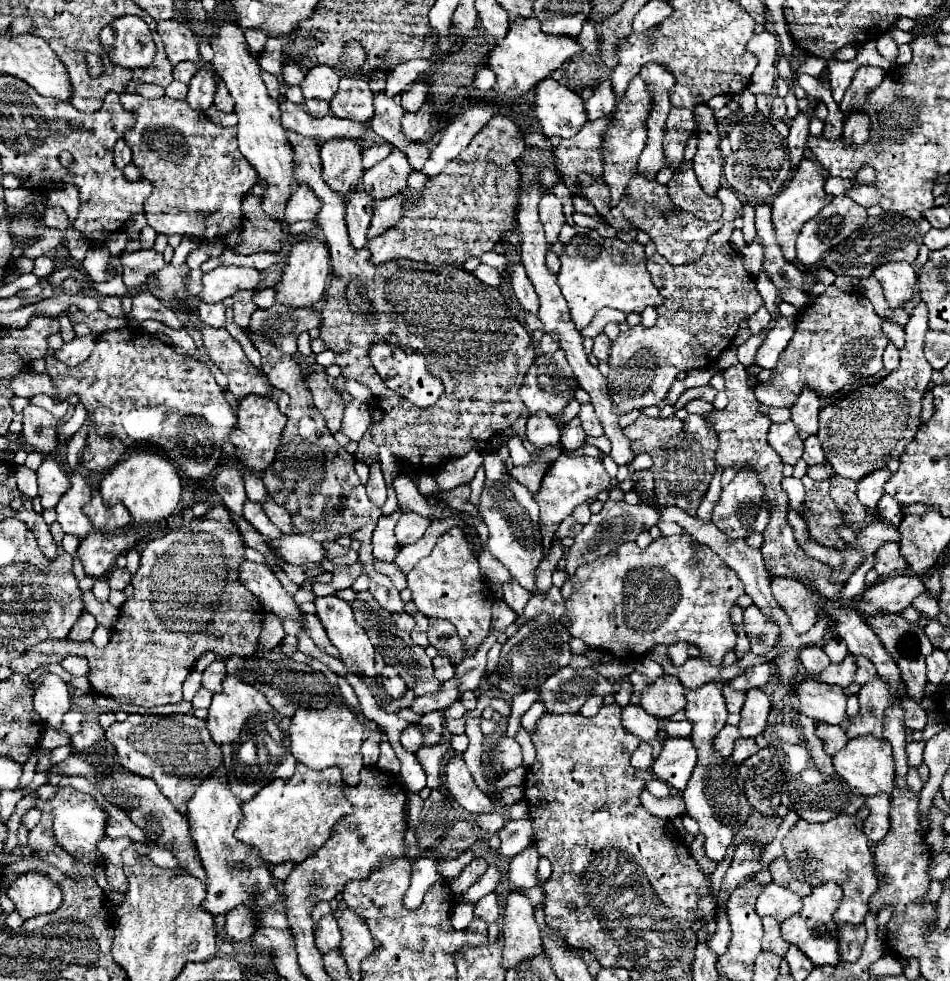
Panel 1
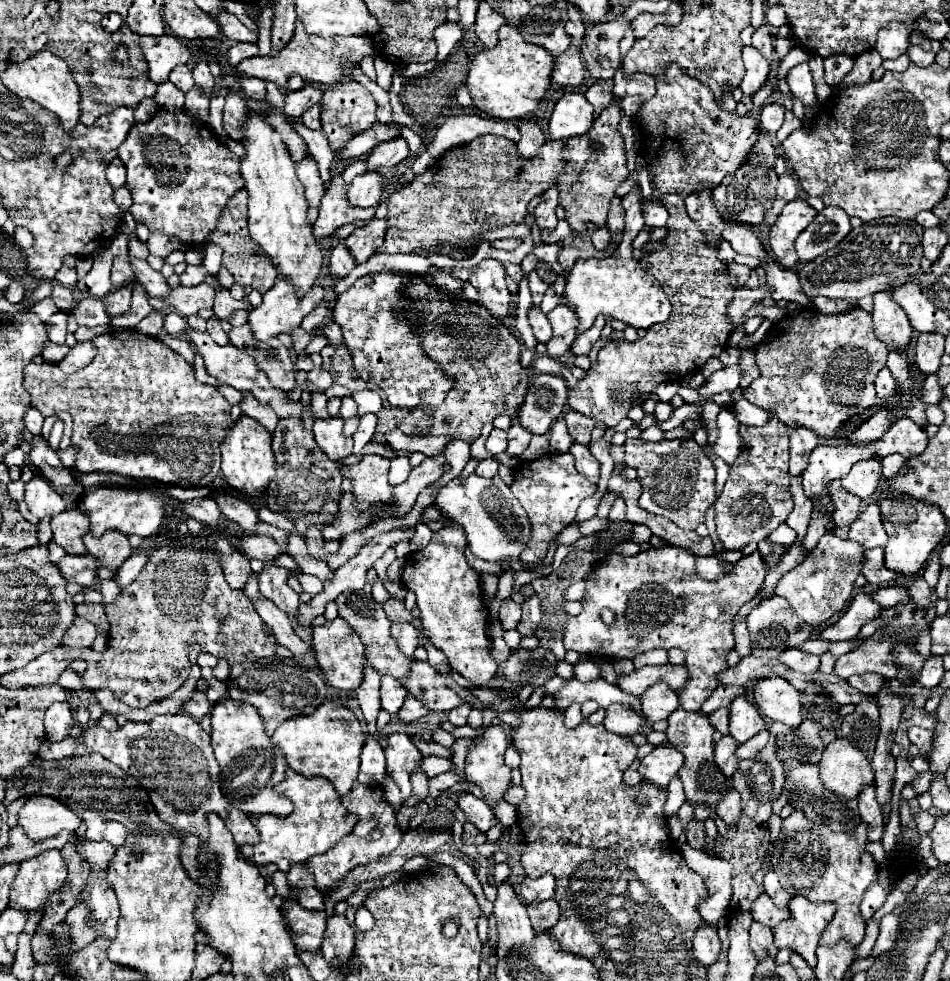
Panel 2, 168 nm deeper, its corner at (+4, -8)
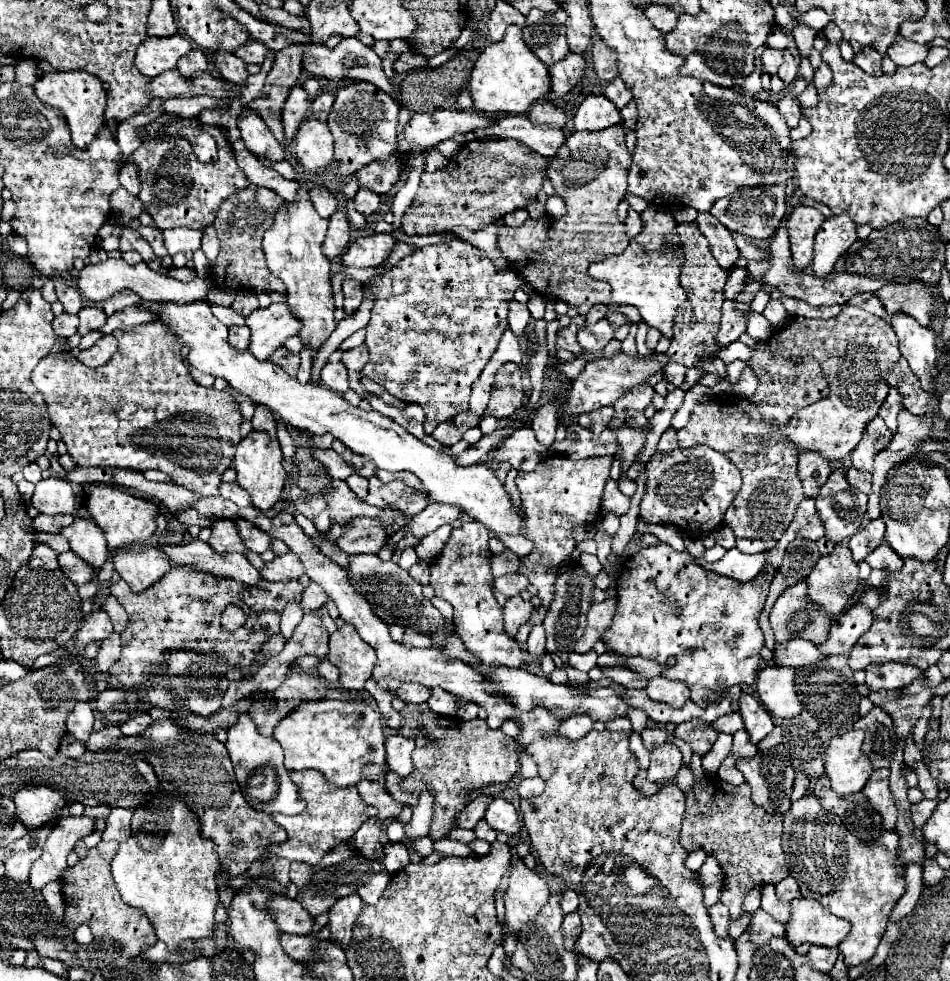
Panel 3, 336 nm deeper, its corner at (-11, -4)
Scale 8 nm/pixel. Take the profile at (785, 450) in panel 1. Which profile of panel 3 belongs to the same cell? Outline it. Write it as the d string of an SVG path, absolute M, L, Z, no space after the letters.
M768 348L754 352L748 366L754 368L756 376L760 378L758 390L750 398L740 398L736 394L718 394L708 404L698 404L692 410L688 424L678 430L678 446L690 448L696 444L704 444L714 448L716 452L730 458L742 474L742 488L738 496L732 500L724 514L724 522L734 530L736 538L752 538L752 540L780 540L784 530L788 528L796 506L804 500L804 486L798 478L798 452L790 440L784 440L782 428L788 424L790 416L798 410L813 404L828 395L828 382L824 378L820 366L810 356L802 362L784 360L780 356L772 356Z

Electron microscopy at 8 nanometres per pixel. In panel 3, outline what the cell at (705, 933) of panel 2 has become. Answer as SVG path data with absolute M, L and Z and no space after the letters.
M718 902L718 904L714 904L712 908L708 908L708 914L710 914L710 918L712 918L716 936L720 936L720 938L728 938L728 924L730 924L728 908L726 908L722 902Z

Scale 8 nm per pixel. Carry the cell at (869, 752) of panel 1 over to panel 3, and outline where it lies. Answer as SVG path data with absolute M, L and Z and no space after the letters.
M850 730L842 736L832 738L830 746L824 752L826 774L832 782L832 790L838 794L862 792L870 774L872 762L862 752L864 732Z

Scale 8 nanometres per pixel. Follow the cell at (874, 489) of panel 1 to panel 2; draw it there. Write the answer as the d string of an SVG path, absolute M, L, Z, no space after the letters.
M871 456L867 460L853 464L851 472L841 478L841 484L845 486L845 490L865 500L877 492L879 480L881 480L881 462L877 456Z

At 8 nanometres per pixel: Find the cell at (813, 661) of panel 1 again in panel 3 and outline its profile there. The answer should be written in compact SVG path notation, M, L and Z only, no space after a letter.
M796 638L796 640L790 640L786 646L776 644L774 660L782 666L800 668L800 666L808 666L808 664L816 664L816 662L824 660L824 654L808 640Z

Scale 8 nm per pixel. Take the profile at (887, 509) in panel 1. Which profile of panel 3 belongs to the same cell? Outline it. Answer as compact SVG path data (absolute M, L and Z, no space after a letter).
M876 518L870 520L868 526L862 526L850 540L848 540L848 548L852 550L852 556L856 562L862 562L866 558L866 554L870 554L874 548L878 548L880 544L884 544L884 518Z

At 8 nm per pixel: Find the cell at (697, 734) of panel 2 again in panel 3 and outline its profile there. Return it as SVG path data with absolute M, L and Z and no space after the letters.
M688 720L688 722L682 722L680 726L676 726L674 736L688 742L694 754L706 756L712 750L712 746L714 746L714 742L718 738L718 732L708 722Z

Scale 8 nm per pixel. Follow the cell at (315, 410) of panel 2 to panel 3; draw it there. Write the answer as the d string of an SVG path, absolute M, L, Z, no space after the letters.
M200 300L190 306L176 306L176 304L162 304L162 308L152 308L158 320L170 326L170 330L190 346L188 360L194 368L208 372L216 378L224 378L236 390L244 392L258 404L266 404L274 410L286 424L292 428L302 428L312 434L330 432L334 438L342 440L352 452L368 456L374 460L376 468L382 470L410 470L414 472L422 484L426 486L430 498L434 502L458 506L462 512L472 516L476 522L484 524L494 536L518 536L524 528L524 506L514 506L506 486L496 478L494 470L488 464L474 464L468 468L456 466L452 456L440 454L438 450L426 446L416 436L406 432L400 424L392 418L382 416L380 412L366 412L348 404L338 392L326 390L320 384L300 384L296 378L290 378L278 364L270 360L256 360L252 352L236 352L228 344L228 326L224 326L214 314L210 312L210 302Z

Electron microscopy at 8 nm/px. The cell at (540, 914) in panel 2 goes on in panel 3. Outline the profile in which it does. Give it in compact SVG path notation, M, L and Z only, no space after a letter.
M570 912L570 914L564 916L562 932L566 936L566 948L574 950L574 940L580 934L580 916L578 916L578 912Z

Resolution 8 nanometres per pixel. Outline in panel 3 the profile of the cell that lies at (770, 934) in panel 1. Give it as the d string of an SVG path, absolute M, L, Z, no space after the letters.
M758 908L750 922L750 936L752 936L754 944L764 946L764 944L768 944L768 940L772 940L776 936L784 936L784 924L772 920L772 916L768 916L764 910Z

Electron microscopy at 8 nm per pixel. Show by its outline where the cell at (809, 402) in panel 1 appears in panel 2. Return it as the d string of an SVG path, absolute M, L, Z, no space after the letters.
M793 428L789 430L791 436L791 460L789 460L789 476L801 476L809 464L811 452L819 446L819 438L813 436L813 432L805 428Z

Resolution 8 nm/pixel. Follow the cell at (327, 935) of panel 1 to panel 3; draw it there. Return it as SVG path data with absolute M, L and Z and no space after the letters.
M276 896L270 902L270 908L274 912L274 918L278 922L280 932L286 934L296 934L296 936L306 936L314 928L314 916L310 916L298 900Z

